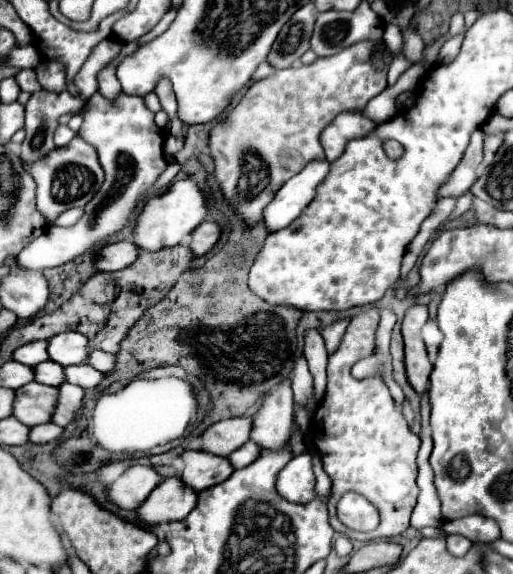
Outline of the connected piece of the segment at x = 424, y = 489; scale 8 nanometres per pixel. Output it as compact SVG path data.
M424 437L420 451L418 451L418 487L420 487L420 495L418 495L418 503L412 511L412 527L422 529L422 527L434 527L434 525L442 525L442 515L440 515L440 501L436 495L436 487L434 487L434 475L428 463L430 457L430 449L432 449L432 439Z

